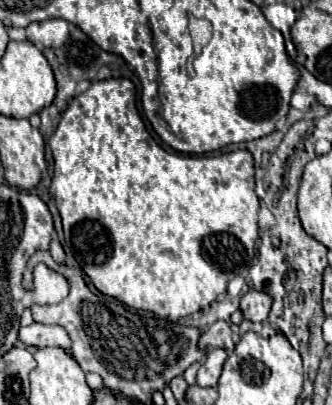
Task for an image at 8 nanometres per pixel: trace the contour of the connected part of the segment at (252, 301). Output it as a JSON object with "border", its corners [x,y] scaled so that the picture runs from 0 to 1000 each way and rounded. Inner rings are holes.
{"border":[[[753,716],[723,736],[723,770],[729,770],[735,790],[789,795],[789,790],[801,790],[801,780],[813,770],[813,746],[819,741],[801,721]]]}

